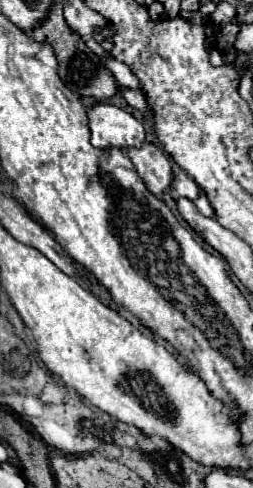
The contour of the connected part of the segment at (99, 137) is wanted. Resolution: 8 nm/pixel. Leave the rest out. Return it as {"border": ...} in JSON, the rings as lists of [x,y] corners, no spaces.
{"border":[[[95,105],[89,111],[91,145],[99,149],[129,149],[145,143],[143,125],[127,111],[113,105]]]}

